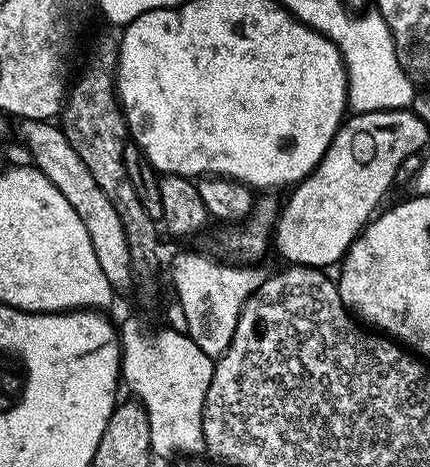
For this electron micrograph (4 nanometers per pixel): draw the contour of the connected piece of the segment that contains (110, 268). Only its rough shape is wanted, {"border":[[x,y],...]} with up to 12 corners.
{"border":[[21,120],[31,164],[86,223],[98,264],[120,291],[133,280],[114,203],[63,128]]}

